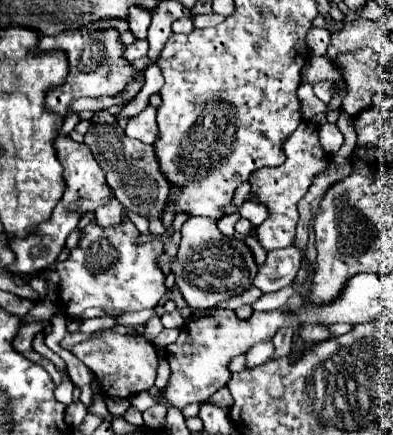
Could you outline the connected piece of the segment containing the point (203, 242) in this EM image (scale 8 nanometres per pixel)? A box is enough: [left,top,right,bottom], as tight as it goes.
[171,216,257,310]

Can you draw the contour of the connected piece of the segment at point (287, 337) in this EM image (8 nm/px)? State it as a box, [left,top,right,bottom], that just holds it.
[273,328,293,358]

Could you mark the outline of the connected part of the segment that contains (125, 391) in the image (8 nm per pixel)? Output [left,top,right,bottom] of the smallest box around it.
[71,330,157,398]

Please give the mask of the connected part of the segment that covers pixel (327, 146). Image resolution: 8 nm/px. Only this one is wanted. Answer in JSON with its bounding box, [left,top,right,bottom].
[319,122,343,156]

